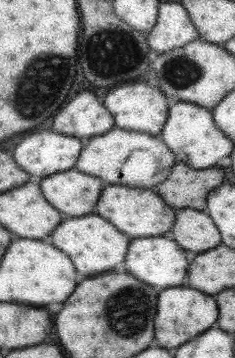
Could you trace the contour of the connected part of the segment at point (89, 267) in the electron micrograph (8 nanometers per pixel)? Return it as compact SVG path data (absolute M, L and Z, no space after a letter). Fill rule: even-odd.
M89 213L83 218L65 218L51 232L51 244L61 250L63 254L67 254L77 270L75 274L75 282L81 282L87 276L93 274L101 274L107 270L113 270L117 264L122 266L123 256L127 252L129 240L131 238L117 232L107 220L95 213Z

